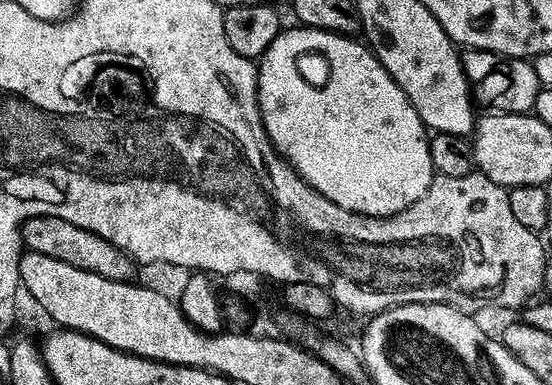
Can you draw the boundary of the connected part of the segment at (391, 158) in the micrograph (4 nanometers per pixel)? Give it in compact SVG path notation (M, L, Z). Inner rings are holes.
M293 24L294 26L281 29L276 39L270 43L263 55L258 59L258 69L256 72L256 87L258 88L258 104L260 105L260 119L268 133L268 139L272 141L272 149L292 167L295 173L299 174L317 194L320 194L327 202L338 204L342 208L346 208L352 214L369 214L375 218L385 218L388 214L397 214L402 212L410 204L414 204L414 200L418 200L422 196L422 192L426 192L426 188L430 188L434 177L434 169L431 162L431 152L429 150L430 134L426 129L424 122L418 116L418 112L414 112L414 108L410 104L410 100L406 100L406 96L402 92L402 88L398 88L398 84L394 84L394 80L390 76L390 72L386 72L386 68L382 68L382 64L377 60L376 55L363 41L358 41L355 37L338 34L330 30L319 30L316 27L305 26L301 24ZM296 54L320 54L322 61L328 65L328 79L325 80L324 86L311 86L306 79L300 75L300 70L296 67Z

